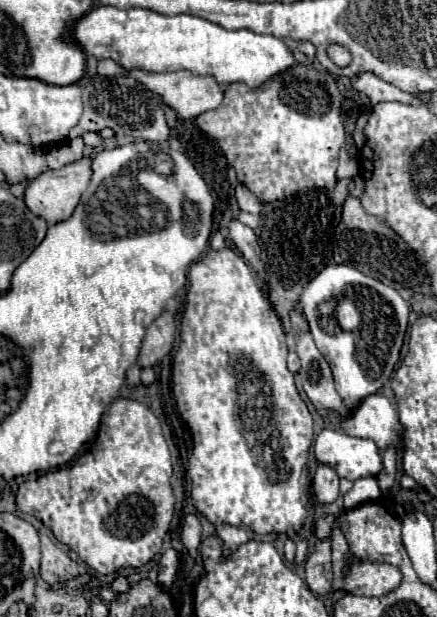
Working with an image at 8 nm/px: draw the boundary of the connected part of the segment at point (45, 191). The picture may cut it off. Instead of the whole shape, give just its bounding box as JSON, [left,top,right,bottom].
[25,158,91,224]

